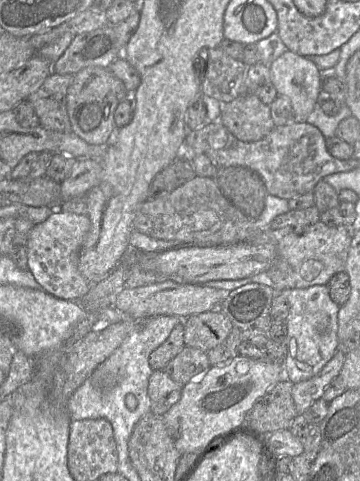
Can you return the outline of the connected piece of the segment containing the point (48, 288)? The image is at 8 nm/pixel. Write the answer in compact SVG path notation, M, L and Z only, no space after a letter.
M58 207L45 221L32 228L26 244L28 270L44 291L71 301L78 301L89 292L91 284L80 273L78 265L80 250L90 227L88 216L65 212Z

